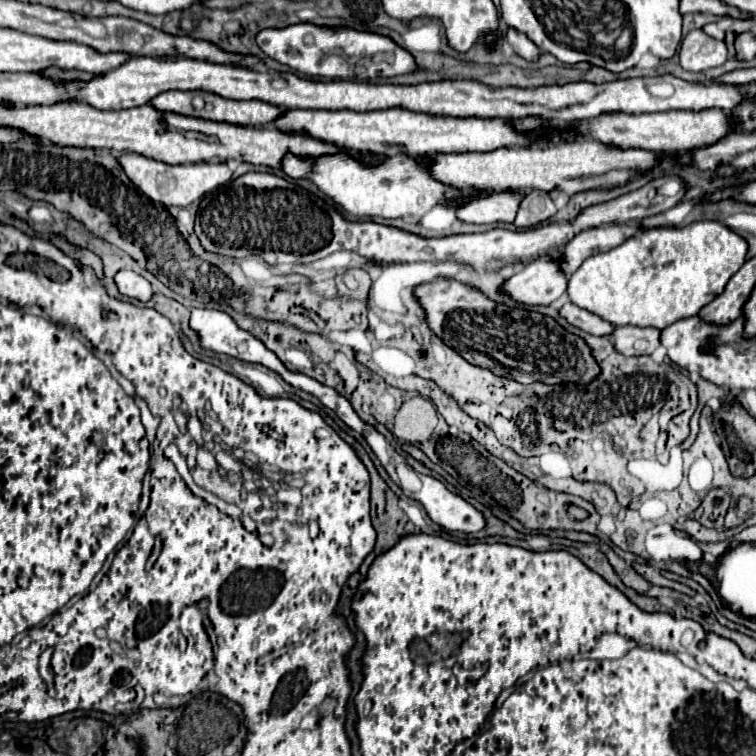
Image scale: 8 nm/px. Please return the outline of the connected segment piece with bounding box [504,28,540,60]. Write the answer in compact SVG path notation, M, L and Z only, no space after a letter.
M506 28L504 40L514 48L516 54L520 54L526 60L536 60L540 56L540 48L532 40L528 40L522 32L516 32L514 28Z

